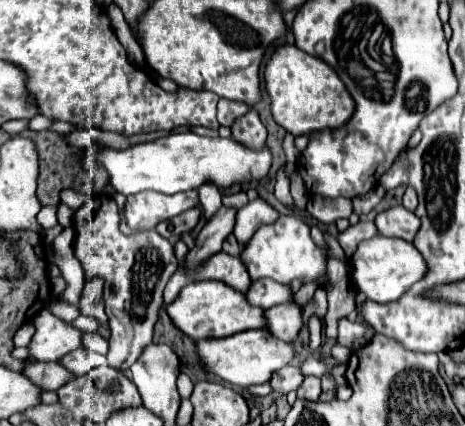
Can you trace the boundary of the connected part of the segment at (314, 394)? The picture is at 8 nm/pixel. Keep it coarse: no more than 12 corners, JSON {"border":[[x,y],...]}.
{"border":[[306,376],[298,388],[298,398],[316,402],[320,378]]}

